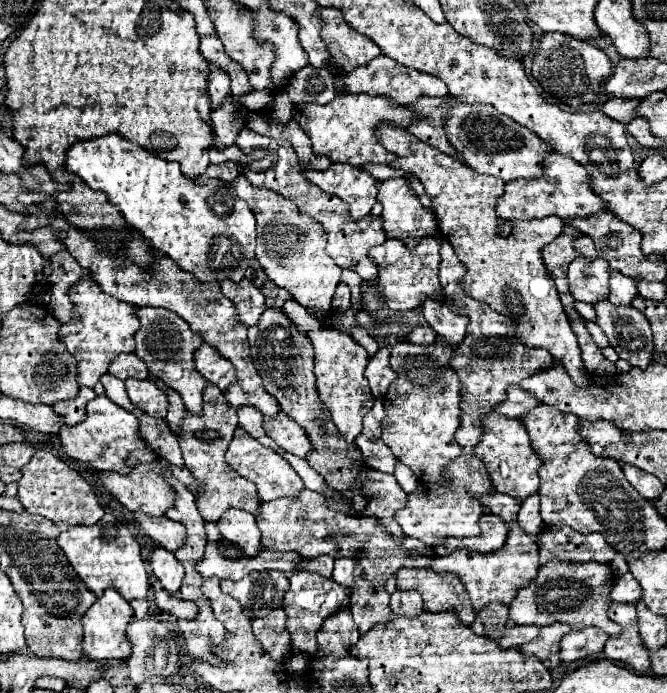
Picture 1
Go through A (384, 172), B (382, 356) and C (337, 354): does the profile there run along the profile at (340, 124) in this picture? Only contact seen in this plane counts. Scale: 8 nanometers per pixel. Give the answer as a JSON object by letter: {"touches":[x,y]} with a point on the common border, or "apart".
{"A":{"touches":[375,163]},"B":"apart","C":"apart"}

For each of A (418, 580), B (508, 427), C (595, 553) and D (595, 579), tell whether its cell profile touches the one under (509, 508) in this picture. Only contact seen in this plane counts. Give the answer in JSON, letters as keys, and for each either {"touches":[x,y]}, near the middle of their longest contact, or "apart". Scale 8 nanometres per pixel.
{"A":{"touches":[459,581]},"B":{"touches":[508,495]},"C":{"touches":[538,553]},"D":{"touches":[524,585]}}

